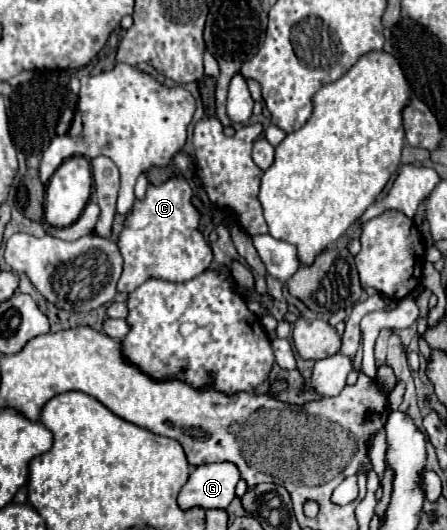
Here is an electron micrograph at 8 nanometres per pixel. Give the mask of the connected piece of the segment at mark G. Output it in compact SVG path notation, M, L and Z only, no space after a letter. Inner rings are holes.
M211 463L199 465L191 469L189 481L183 485L177 503L183 511L201 507L201 509L227 509L227 505L235 499L235 485L239 481L239 469L233 463Z

